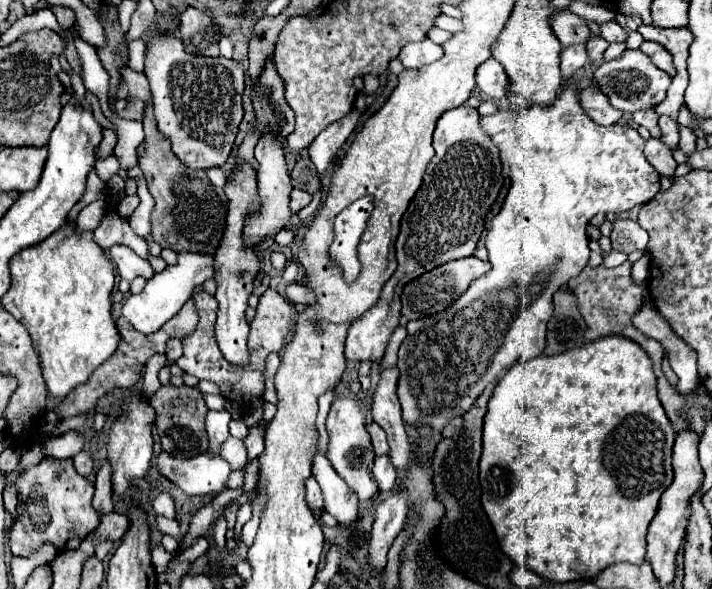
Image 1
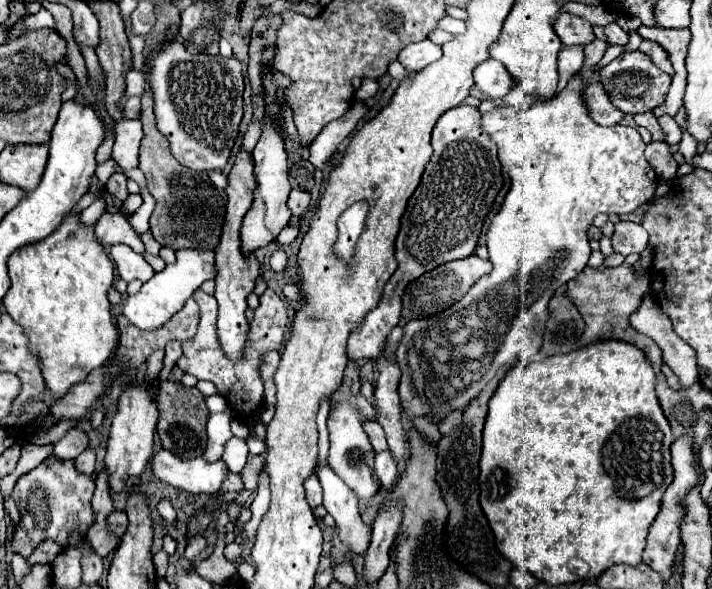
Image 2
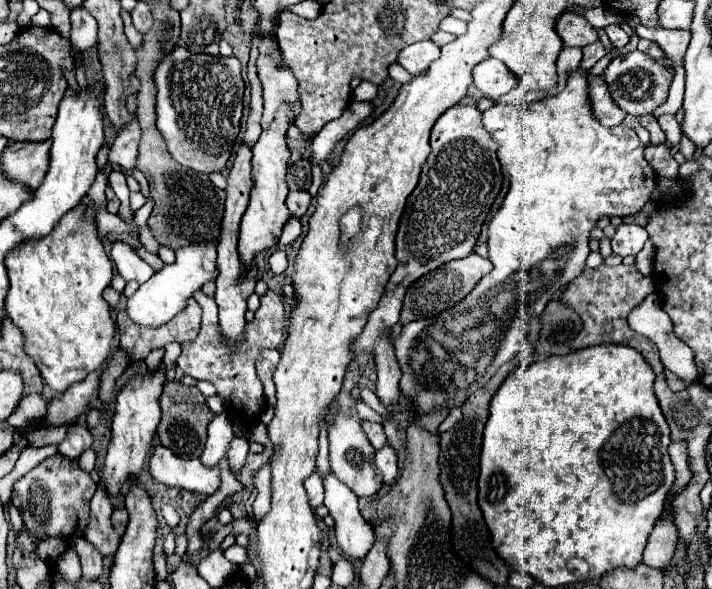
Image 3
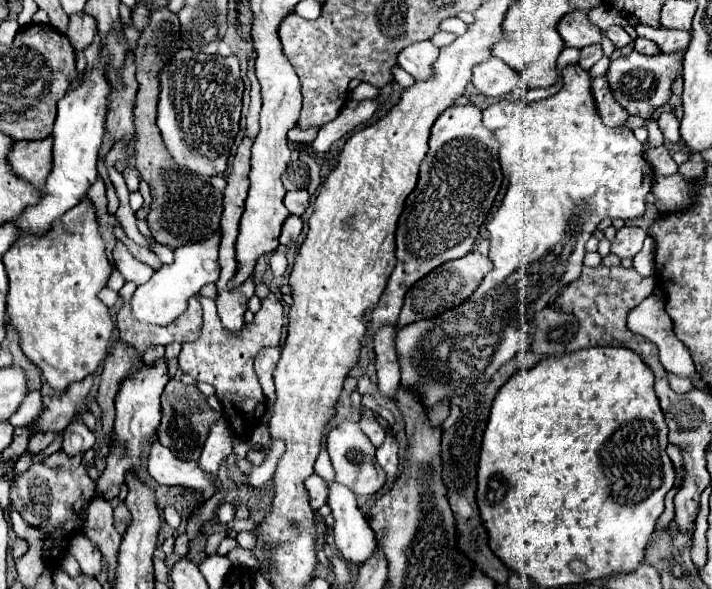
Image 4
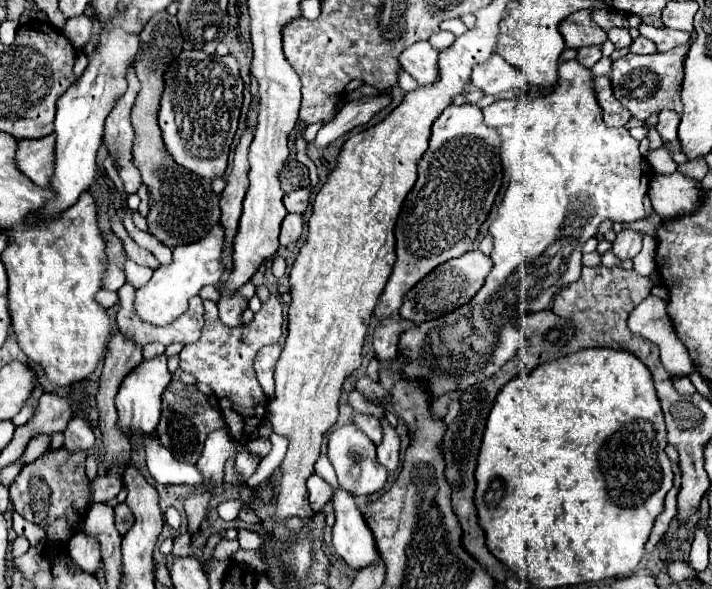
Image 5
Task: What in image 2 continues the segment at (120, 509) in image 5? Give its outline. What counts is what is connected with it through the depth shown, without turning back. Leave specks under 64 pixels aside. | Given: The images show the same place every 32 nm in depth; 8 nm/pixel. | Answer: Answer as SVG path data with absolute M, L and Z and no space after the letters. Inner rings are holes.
M114 512L106 518L106 528L110 534L114 534L116 538L120 538L124 532L126 532L126 526L128 526L128 518L124 512Z

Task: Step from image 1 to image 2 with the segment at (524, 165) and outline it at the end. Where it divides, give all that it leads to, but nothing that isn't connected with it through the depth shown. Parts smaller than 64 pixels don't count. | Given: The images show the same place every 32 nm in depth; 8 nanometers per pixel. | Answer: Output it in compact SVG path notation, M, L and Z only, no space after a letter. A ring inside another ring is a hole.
M572 76L568 86L552 100L534 102L527 110L520 110L513 123L514 132L506 132L506 142L500 144L502 154L506 156L504 162L512 162L512 186L486 232L486 246L490 262L494 264L492 272L476 280L452 308L430 318L412 320L404 326L396 362L402 370L398 394L408 420L428 416L440 426L454 410L464 412L502 366L512 366L520 356L522 360L534 358L544 342L544 322L548 320L550 298L588 264L592 250L586 232L592 218L600 212L632 212L638 206L648 204L658 188L658 174L644 158L646 144L638 130L622 124L608 128L596 124L586 112L582 80L578 76Z

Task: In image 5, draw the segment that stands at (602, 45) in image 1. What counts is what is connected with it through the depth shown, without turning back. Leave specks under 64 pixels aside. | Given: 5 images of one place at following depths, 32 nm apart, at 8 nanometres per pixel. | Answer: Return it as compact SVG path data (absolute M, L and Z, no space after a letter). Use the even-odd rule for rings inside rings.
M586 46L586 48L580 48L580 50L578 50L578 62L580 62L584 68L592 68L600 58L602 58L600 46Z

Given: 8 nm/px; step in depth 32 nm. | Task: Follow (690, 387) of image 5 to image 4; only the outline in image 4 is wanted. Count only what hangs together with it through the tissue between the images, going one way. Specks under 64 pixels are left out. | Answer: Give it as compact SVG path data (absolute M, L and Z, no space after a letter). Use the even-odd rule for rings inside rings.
M668 374L668 382L670 382L670 388L678 394L688 392L692 388L692 382L688 378L678 378L678 376L672 376L672 374Z

